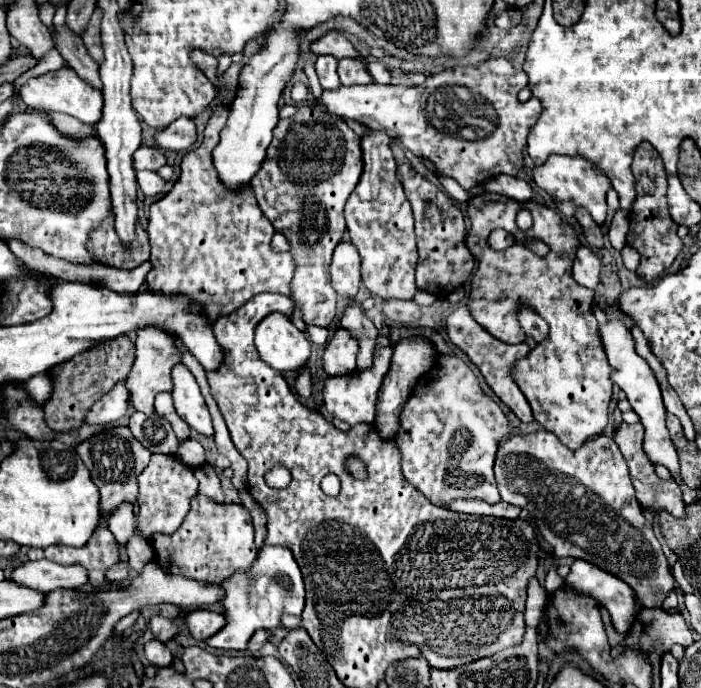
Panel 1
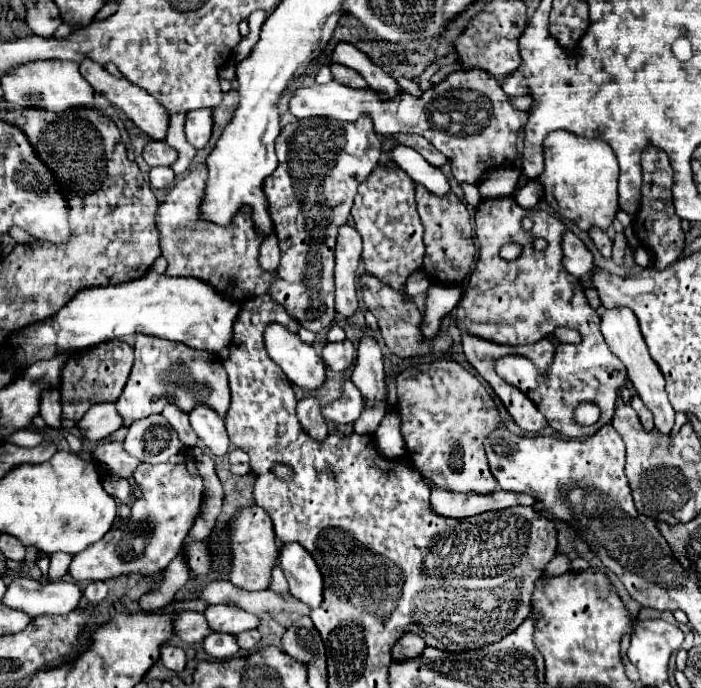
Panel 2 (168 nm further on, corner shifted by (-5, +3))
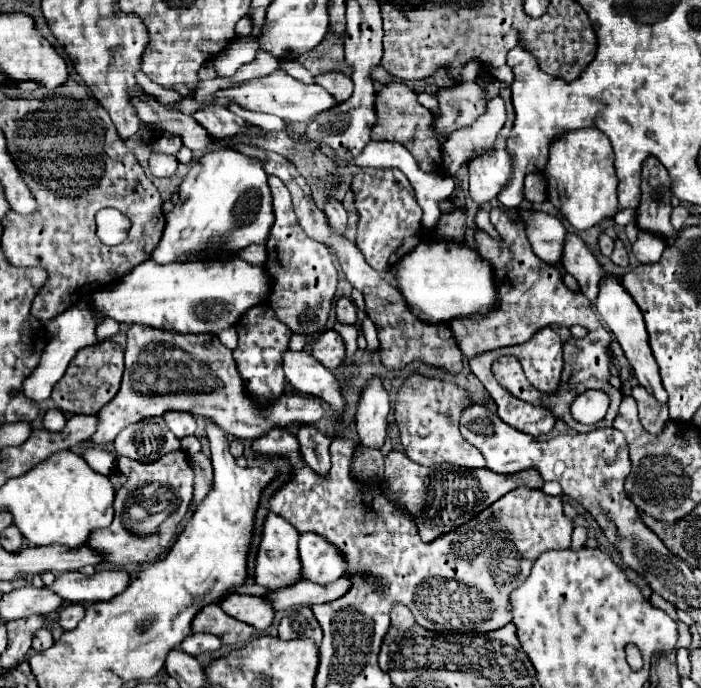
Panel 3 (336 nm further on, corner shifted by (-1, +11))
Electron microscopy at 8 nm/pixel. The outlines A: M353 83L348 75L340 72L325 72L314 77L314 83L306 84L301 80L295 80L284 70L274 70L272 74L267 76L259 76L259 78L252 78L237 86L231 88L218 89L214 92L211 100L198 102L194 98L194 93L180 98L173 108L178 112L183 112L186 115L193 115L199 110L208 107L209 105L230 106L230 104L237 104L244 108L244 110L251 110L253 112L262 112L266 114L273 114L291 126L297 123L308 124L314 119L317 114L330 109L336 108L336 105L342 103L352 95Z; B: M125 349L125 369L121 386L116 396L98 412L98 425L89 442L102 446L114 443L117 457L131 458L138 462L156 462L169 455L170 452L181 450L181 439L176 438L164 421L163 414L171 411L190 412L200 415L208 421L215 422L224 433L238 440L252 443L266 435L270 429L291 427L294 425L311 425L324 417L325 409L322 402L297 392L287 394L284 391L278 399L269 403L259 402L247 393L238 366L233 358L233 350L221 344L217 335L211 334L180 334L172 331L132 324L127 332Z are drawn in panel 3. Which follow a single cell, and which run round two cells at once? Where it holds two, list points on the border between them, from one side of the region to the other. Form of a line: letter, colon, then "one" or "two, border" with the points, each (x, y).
A: two, border (314, 83), (321, 85), (332, 96), (336, 104)
B: two, border (162, 416), (154, 415), (130, 423), (115, 436), (114, 442)

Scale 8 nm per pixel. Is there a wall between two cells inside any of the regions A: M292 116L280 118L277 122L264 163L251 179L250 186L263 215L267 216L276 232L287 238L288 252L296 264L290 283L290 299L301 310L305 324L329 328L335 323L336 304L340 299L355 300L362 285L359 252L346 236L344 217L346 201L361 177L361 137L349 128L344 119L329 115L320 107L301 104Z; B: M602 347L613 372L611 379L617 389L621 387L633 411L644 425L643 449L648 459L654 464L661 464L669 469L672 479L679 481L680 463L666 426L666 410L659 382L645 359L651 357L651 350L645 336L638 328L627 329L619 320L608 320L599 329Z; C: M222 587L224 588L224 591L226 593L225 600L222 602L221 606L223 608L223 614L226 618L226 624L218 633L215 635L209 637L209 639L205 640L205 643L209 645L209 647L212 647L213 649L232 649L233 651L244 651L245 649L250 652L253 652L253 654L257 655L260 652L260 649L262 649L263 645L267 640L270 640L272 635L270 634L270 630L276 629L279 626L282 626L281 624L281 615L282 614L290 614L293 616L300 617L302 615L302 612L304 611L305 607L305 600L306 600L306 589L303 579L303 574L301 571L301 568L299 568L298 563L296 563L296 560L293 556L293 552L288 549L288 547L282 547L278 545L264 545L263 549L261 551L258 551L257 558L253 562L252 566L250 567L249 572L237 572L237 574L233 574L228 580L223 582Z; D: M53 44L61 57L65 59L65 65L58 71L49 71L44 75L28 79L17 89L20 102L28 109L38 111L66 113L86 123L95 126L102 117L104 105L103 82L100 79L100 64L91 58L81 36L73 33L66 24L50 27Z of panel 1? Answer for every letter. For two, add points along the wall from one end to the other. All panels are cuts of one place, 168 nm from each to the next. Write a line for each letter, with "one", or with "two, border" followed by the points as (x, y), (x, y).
A: two, border (346, 236), (334, 247), (329, 266), (329, 282), (339, 299)
B: two, border (630, 329), (634, 341), (634, 350), (644, 359)
C: two, border (269, 630), (265, 628), (257, 629), (248, 639), (247, 648)
D: two, border (65, 64), (84, 82), (101, 90)

